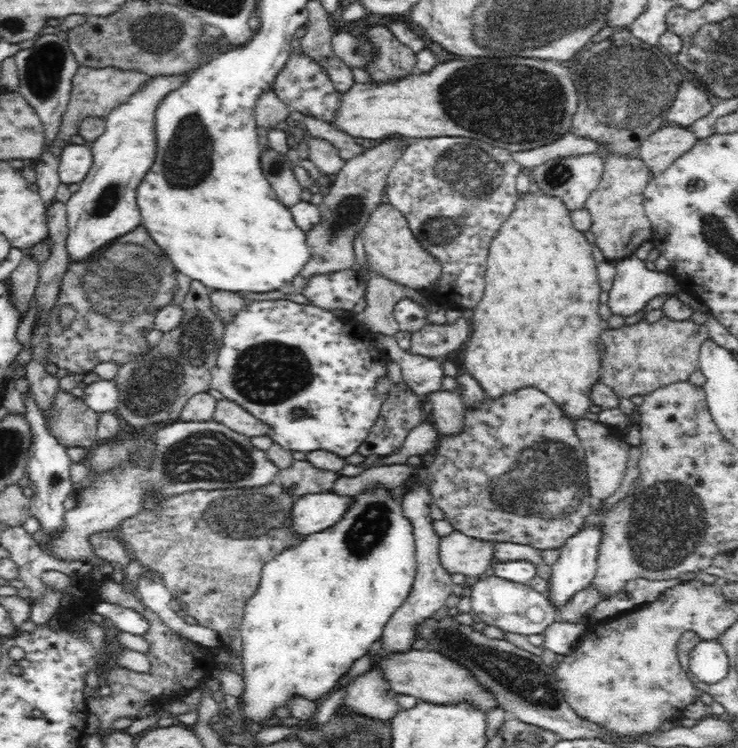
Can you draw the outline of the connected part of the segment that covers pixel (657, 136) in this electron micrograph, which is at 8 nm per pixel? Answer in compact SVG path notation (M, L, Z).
M667 123L646 137L636 155L656 175L692 149L696 141L696 135L689 128Z

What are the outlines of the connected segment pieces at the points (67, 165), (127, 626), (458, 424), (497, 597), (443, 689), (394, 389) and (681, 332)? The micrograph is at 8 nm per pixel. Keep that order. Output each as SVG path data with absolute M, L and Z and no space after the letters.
M71 143L66 145L58 153L58 159L59 179L67 185L82 182L93 164L93 154L88 144Z
M104 600L93 606L100 619L106 619L119 630L141 635L147 629L147 620L136 611Z
M454 391L429 393L432 402L432 420L439 436L454 436L464 429L466 408L462 399Z
M493 574L467 583L471 588L469 598L472 614L477 614L486 625L528 636L544 633L545 628L554 622L555 606L550 604L545 593L537 592L530 585L504 580Z
M410 650L402 654L384 655L377 662L377 668L381 670L381 676L390 685L392 693L398 695L406 694L420 701L431 703L450 704L470 701L484 713L501 707L494 695L483 689L467 668L464 670L458 661L450 662L450 658L433 650Z
M392 385L385 396L379 418L374 424L373 429L370 430L366 441L362 442L362 445L358 448L358 453L364 457L370 455L382 457L398 450L399 447L403 446L406 436L415 427L418 427L420 422L424 423L424 420L422 420L424 418L422 405L423 403L417 400L417 395L413 393L413 390L408 385Z
M660 317L655 322L645 318L635 324L624 323L618 328L608 327L600 334L601 382L609 386L619 398L643 396L674 382L686 382L696 372L702 344L710 339L708 327L693 320L672 321Z

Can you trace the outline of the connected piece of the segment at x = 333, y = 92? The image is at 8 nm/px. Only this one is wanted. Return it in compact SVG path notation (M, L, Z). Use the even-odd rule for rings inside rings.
M296 49L290 56L290 60L286 62L285 68L278 74L273 82L273 91L278 98L286 103L291 110L297 110L304 116L312 116L331 123L338 110L339 98L342 96L336 85L326 73L326 70L315 62L308 53L300 49Z

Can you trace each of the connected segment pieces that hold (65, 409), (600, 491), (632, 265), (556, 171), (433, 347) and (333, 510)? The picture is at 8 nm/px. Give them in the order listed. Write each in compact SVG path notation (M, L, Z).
M60 390L54 398L53 410L46 415L46 425L61 446L92 448L98 442L99 414L88 408L81 398L76 399L69 392Z
M581 419L575 422L574 429L580 439L580 448L585 457L587 482L591 496L596 500L605 500L608 496L612 496L623 482L631 448L630 442L626 442L623 428L612 428L599 421Z
M635 255L615 260L614 263L617 273L609 290L609 299L607 301L612 314L630 316L636 311L643 309L647 304L646 302L652 300L658 294L662 294L662 292L676 292L676 288L678 288L678 282L674 278L667 282L664 280L664 276L660 276L660 274L656 274L656 271L648 269Z
M598 152L584 155L568 156L556 159L547 159L540 166L533 167L526 171L530 175L530 180L536 182L541 194L553 195L560 198L570 211L584 209L586 199L590 193L598 186L600 177L604 170L604 160Z
M459 317L453 323L447 325L428 325L424 326L422 330L414 333L411 336L410 346L405 351L408 354L418 354L431 358L444 358L451 350L456 350L462 344L467 342L471 331L471 321L465 317Z
M332 491L305 494L292 504L289 530L298 535L311 535L334 526L346 514L352 501L352 495L340 495Z

